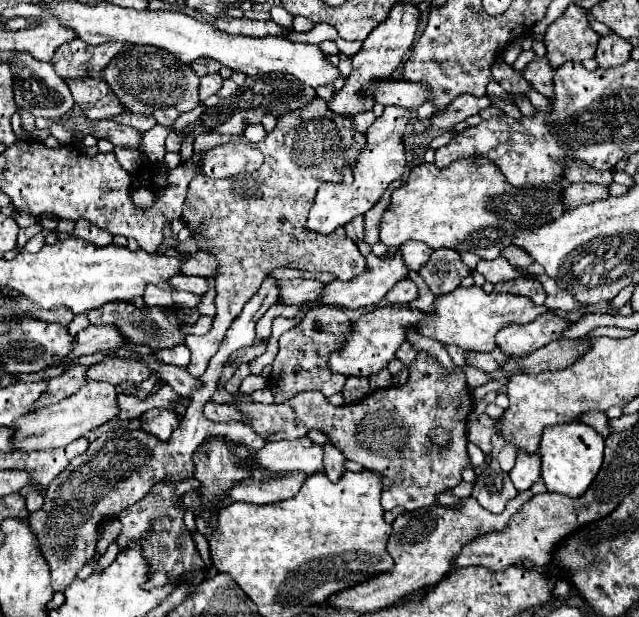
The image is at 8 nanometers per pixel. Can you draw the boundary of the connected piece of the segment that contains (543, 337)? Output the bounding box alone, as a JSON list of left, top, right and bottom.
[496,312,572,358]

